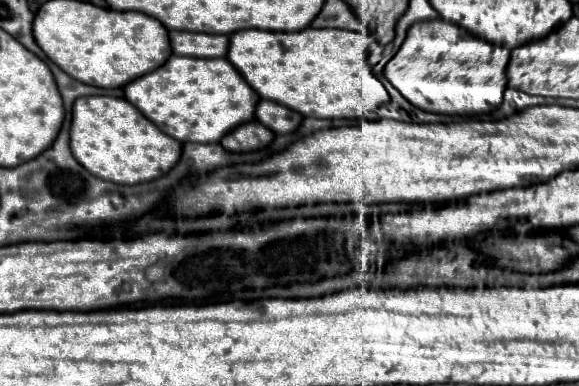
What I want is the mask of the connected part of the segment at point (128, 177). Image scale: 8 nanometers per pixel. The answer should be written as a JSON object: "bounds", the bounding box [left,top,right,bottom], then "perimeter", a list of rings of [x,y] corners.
{"bounds":[72,97,182,185],"perimeter":[[[80,97],[72,109],[72,155],[92,175],[118,185],[138,185],[166,175],[182,155],[182,143],[162,133],[132,103],[118,97]]]}

